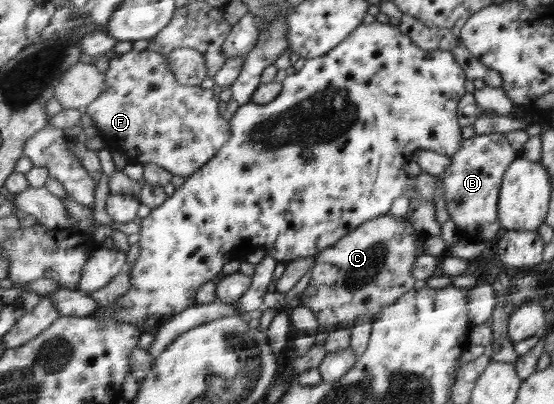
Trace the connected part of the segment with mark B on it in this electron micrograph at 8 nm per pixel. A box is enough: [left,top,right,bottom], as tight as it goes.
[442,133,517,237]

